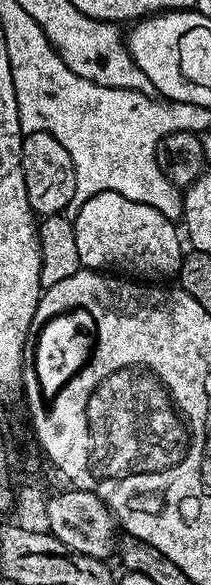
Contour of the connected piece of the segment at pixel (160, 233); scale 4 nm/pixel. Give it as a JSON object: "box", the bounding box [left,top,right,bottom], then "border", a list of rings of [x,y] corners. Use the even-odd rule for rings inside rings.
{"box":[72,193,183,279],"border":[[[100,193],[83,207],[79,207],[79,215],[72,218],[75,227],[75,243],[79,247],[79,259],[82,266],[94,271],[112,271],[117,275],[132,275],[137,279],[165,279],[161,277],[176,278],[181,272],[181,259],[183,237],[174,222],[167,215],[163,215],[155,207],[147,203],[139,203],[135,199],[127,199],[118,193]]]}

